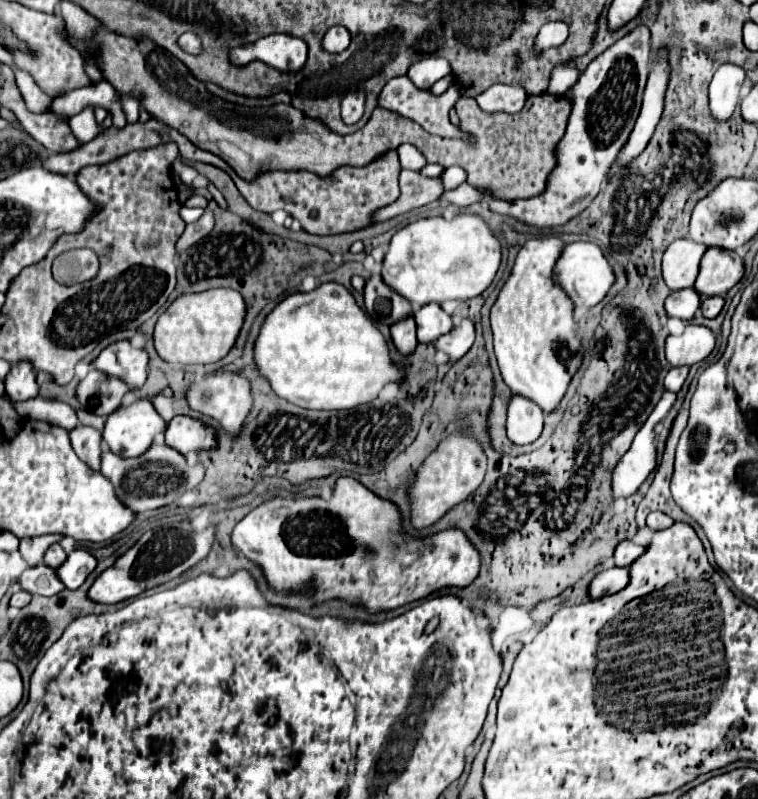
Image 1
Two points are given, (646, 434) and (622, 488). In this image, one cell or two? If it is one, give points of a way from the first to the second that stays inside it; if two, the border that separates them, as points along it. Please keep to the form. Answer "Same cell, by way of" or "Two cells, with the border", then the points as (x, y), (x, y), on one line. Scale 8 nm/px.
Same cell, by way of (639, 461)

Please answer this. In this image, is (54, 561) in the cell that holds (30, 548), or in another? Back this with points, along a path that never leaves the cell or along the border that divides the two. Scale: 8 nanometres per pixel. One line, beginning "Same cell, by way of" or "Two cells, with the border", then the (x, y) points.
Two cells, with the border (43, 563), (47, 549), (49, 549), (49, 547), (53, 545), (53, 543), (60, 543)

